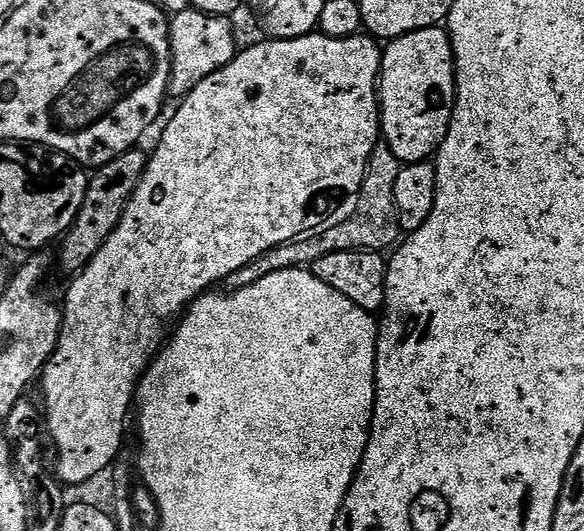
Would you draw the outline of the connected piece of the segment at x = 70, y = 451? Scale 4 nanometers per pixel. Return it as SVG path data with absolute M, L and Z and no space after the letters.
M312 33L296 39L272 39L262 42L255 43L244 51L242 48L232 63L225 65L225 69L205 77L205 81L201 81L201 85L197 85L197 89L193 89L193 93L189 93L187 98L178 104L175 116L168 121L167 128L163 131L163 140L160 141L159 148L156 149L155 155L153 151L150 156L147 171L139 182L139 188L133 193L122 221L117 225L117 229L113 229L97 257L93 257L93 261L72 278L75 280L67 291L67 303L65 302L63 307L63 332L60 333L57 349L51 354L51 359L43 368L41 376L45 431L50 442L51 439L55 442L55 451L59 454L55 459L53 471L60 484L90 484L117 459L119 451L125 447L123 430L127 427L127 414L130 411L132 414L133 411L133 396L136 394L137 384L165 343L163 331L159 328L159 319L178 320L200 295L214 288L211 287L214 283L222 284L231 273L237 273L245 265L249 265L254 259L260 259L275 247L318 232L332 221L338 220L359 196L359 190L365 181L369 157L373 149L381 143L381 112L377 94L383 65L380 44L363 33L350 35L348 39L334 39L322 33Z

